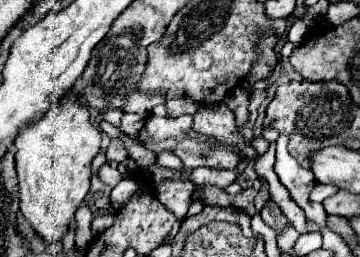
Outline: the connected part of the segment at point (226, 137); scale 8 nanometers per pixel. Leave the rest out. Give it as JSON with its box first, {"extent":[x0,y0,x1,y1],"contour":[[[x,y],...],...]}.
{"extent":[192,105,256,157],"contour":[[[200,105],[192,117],[192,129],[200,135],[218,139],[224,145],[236,145],[244,157],[254,157],[256,151],[244,141],[234,123],[234,113],[224,105]]]}

